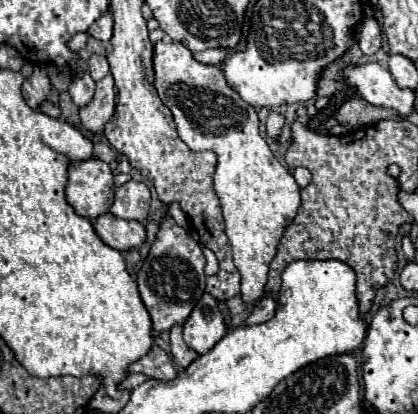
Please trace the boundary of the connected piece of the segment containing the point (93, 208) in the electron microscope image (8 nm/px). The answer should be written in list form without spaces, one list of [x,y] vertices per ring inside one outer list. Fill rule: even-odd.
[[[98,158],[70,162],[66,200],[76,214],[88,220],[96,220],[100,214],[108,212],[114,200],[110,166]]]

